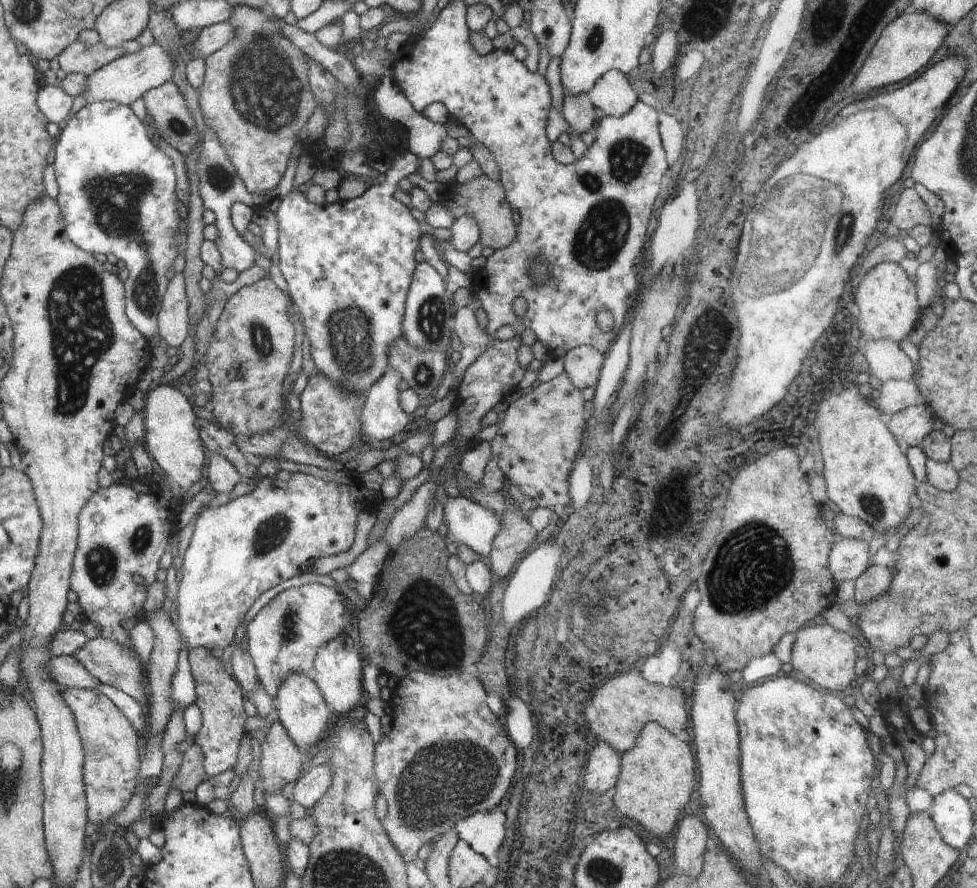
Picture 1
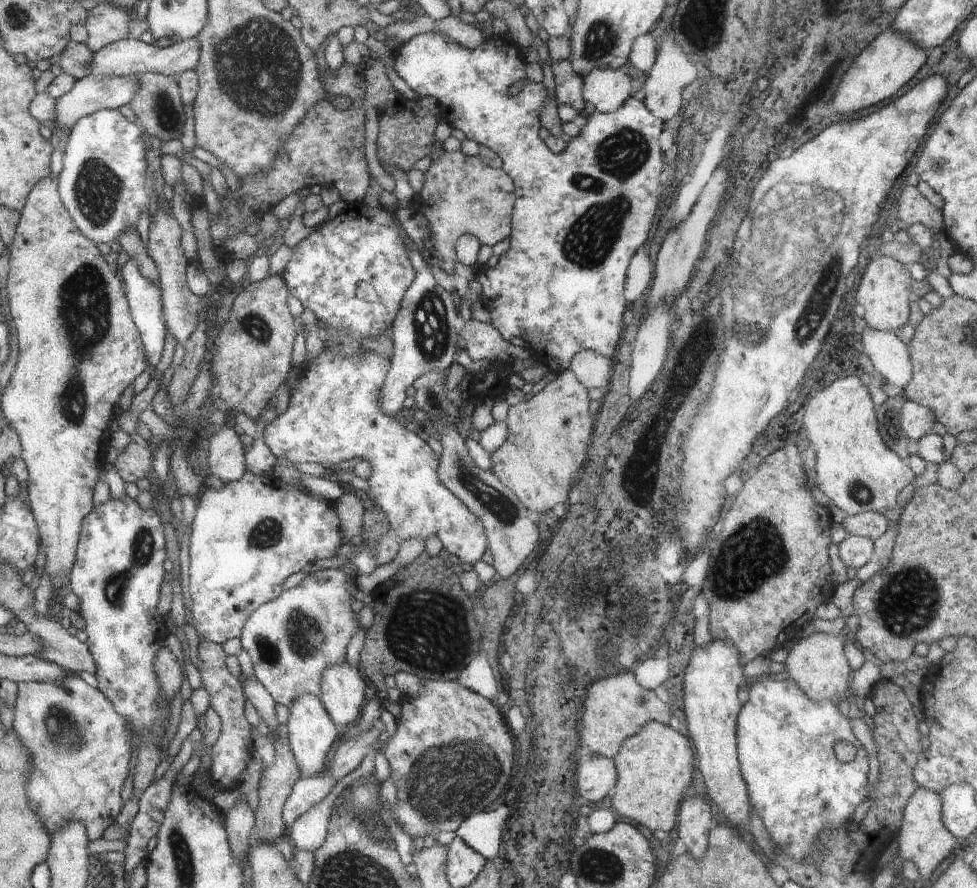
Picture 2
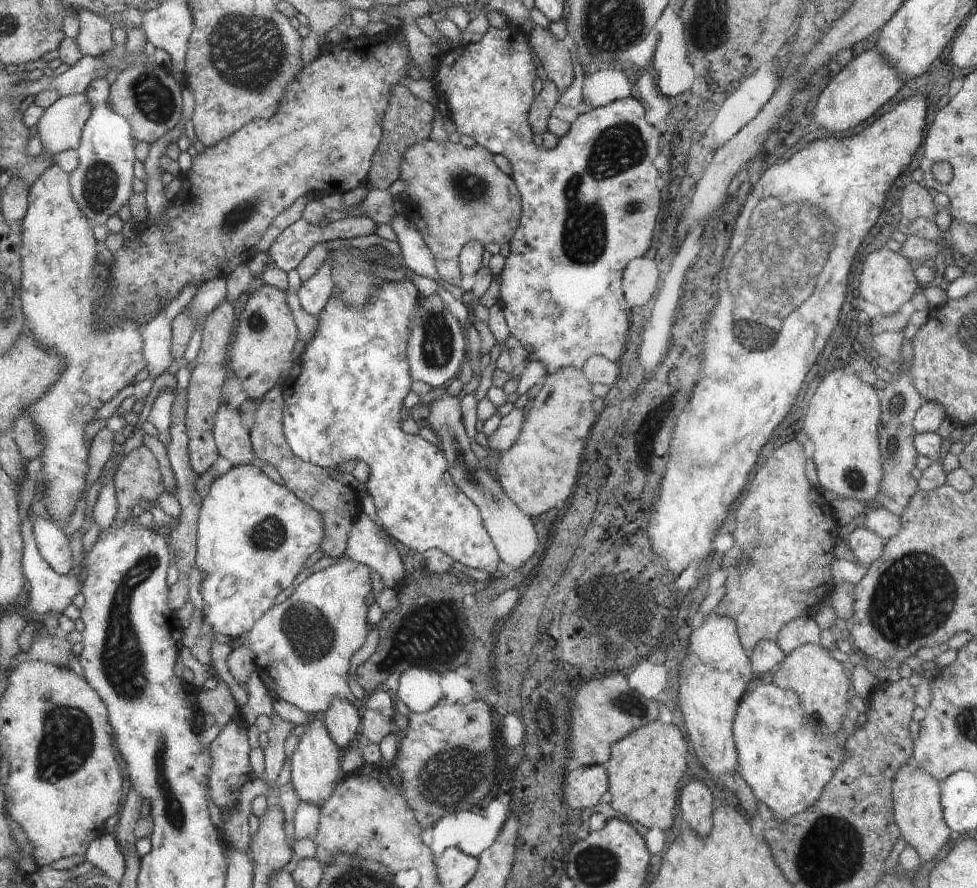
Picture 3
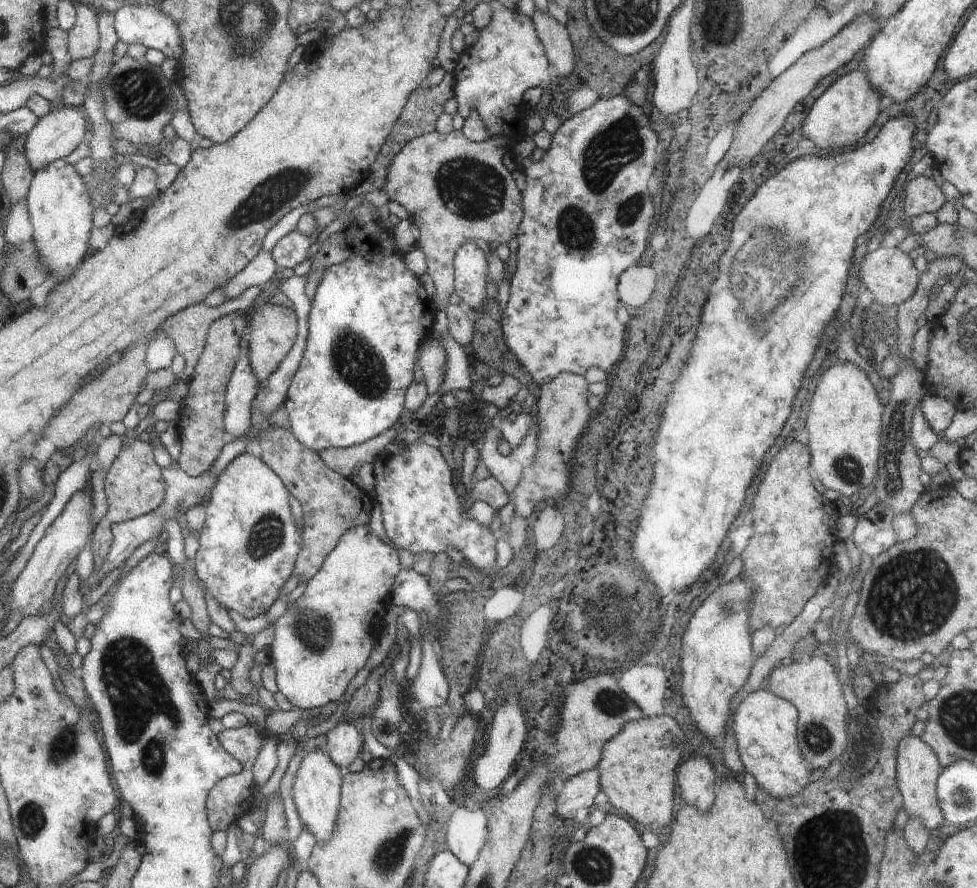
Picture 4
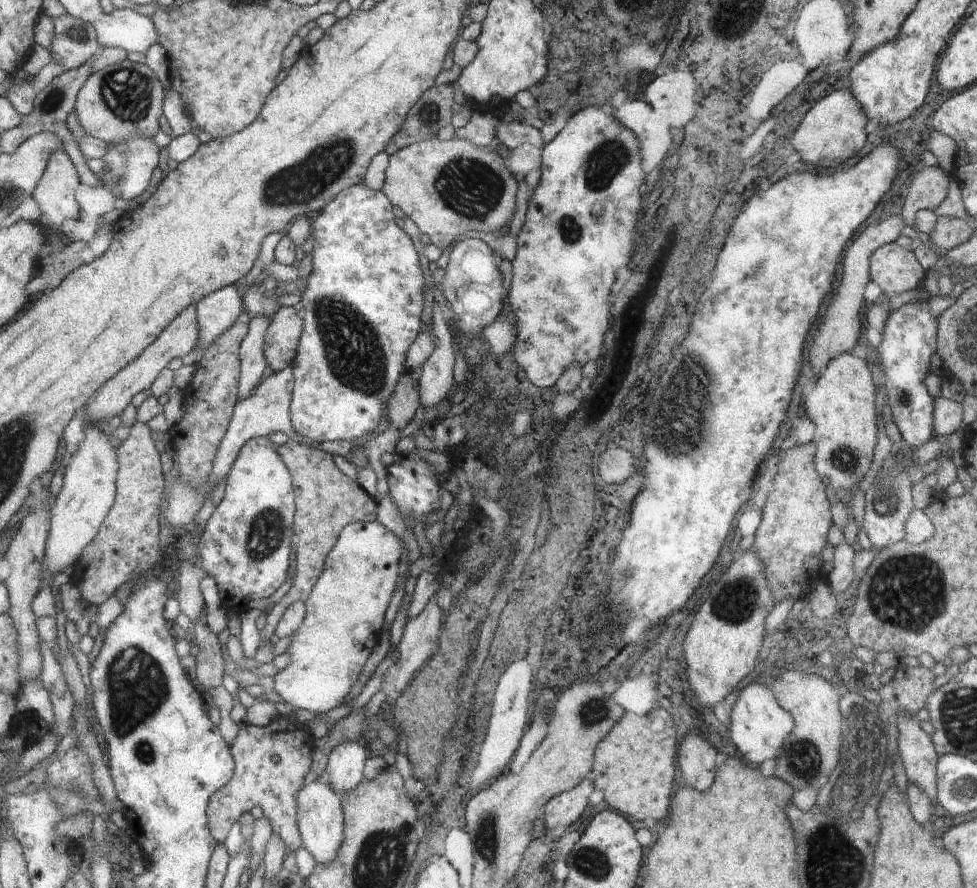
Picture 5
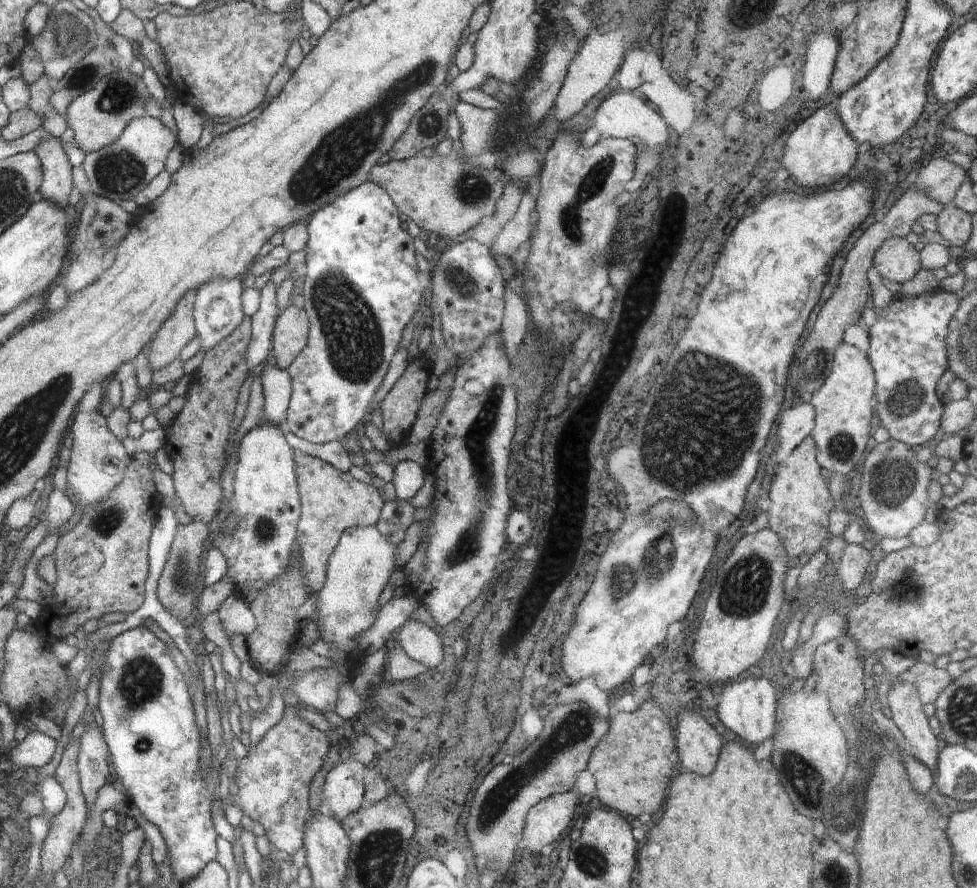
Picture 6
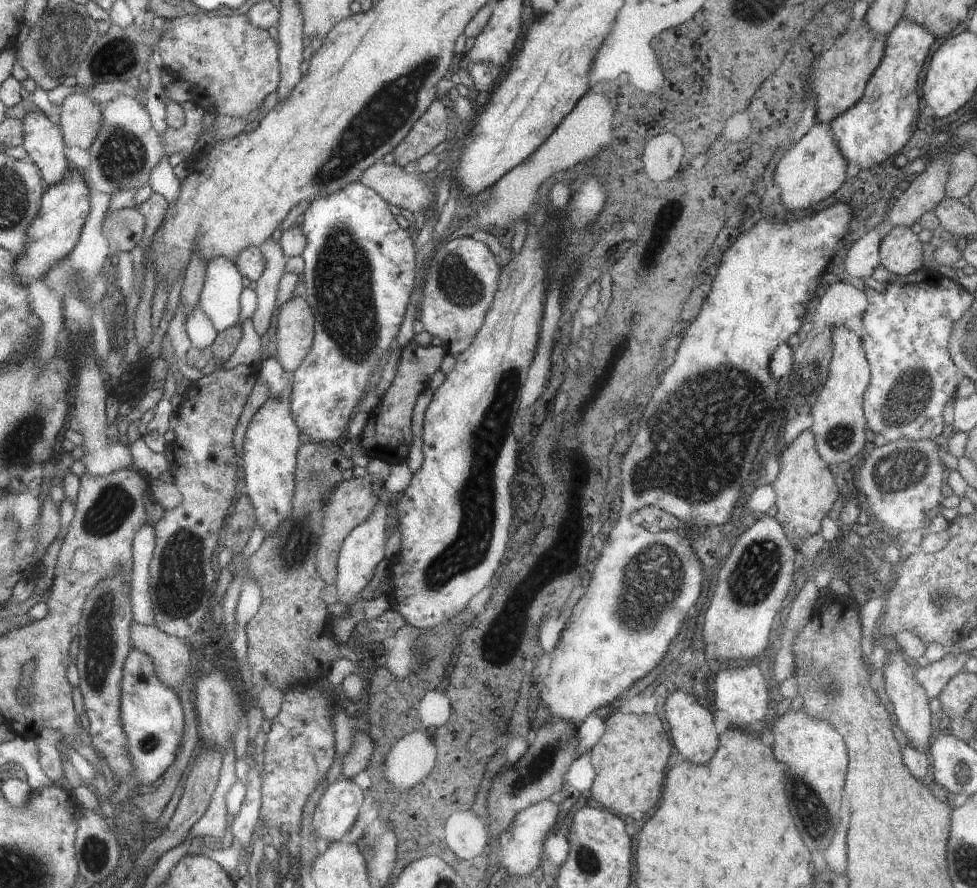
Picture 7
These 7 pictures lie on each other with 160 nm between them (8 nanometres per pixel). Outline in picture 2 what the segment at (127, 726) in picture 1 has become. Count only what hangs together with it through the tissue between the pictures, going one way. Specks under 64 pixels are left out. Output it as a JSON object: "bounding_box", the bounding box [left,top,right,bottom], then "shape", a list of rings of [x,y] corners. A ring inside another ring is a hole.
{"bounding_box":[12,671,136,840],"shape":[[[70,671],[65,677],[62,677],[56,682],[24,682],[20,681],[17,684],[17,699],[14,705],[14,722],[12,728],[18,735],[20,742],[24,748],[29,752],[31,763],[33,767],[29,772],[28,781],[25,782],[25,791],[27,792],[27,799],[30,803],[31,809],[39,815],[39,819],[44,825],[46,832],[52,838],[52,834],[58,831],[63,825],[70,821],[80,821],[86,827],[86,832],[89,840],[98,840],[102,838],[104,830],[111,824],[114,824],[118,813],[121,811],[122,805],[122,785],[126,776],[128,776],[128,764],[130,764],[130,757],[132,750],[136,744],[133,732],[126,726],[125,720],[113,709],[112,703],[98,690],[96,687],[88,685],[79,673]]]}

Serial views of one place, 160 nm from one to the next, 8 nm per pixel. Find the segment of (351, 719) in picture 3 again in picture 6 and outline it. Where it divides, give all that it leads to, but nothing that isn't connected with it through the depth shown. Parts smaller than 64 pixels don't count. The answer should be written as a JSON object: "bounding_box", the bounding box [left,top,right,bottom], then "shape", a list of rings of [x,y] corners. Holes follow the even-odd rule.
{"bounding_box":[323,759,365,822],"shape":[[[355,759],[338,763],[325,778],[323,802],[325,811],[340,822],[349,814],[364,808],[362,775],[365,766]]]}

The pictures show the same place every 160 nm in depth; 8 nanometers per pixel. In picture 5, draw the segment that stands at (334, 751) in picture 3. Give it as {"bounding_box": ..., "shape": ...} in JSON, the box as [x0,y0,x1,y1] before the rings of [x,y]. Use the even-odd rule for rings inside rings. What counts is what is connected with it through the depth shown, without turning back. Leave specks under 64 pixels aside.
{"bounding_box":[297,777,344,864],"shape":[[[311,777],[297,794],[297,825],[303,847],[311,852],[316,864],[331,863],[344,838],[341,797],[327,785],[324,777]]]}

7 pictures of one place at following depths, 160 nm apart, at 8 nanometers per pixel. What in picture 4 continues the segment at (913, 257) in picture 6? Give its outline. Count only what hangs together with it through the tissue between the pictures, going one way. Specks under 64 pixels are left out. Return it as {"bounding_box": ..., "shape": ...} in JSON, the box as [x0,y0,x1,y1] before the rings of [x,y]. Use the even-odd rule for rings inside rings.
{"bounding_box":[859,247,919,307],"shape":[[[872,247],[864,257],[859,272],[860,280],[872,292],[876,307],[899,305],[906,302],[915,292],[919,283],[919,272],[915,261],[899,247],[884,248]]]}

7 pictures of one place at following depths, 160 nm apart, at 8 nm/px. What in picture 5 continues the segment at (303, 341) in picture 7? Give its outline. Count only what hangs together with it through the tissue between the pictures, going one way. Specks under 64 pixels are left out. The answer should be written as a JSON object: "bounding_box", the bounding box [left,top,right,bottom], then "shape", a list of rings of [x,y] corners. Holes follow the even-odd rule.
{"bounding_box":[265,307,304,372],"shape":[[[280,307],[271,318],[265,336],[265,357],[275,372],[293,364],[304,332],[300,313],[294,307]]]}

